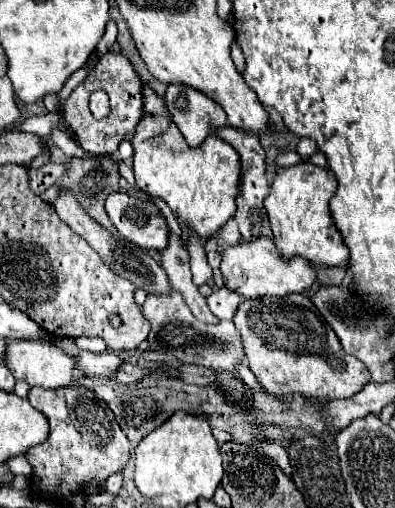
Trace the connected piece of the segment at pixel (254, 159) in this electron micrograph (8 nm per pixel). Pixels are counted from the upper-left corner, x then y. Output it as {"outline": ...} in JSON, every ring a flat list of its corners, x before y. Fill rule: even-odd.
{"outline":[[225,126,221,130,217,130,217,136,231,144,237,154,239,154,239,162,241,162,241,182,239,182,239,194,237,194,237,212,235,212,235,220,241,232,243,240,251,240,257,236,271,236,271,226,267,220,267,212,263,208,263,200,269,194,269,182,267,182,267,164,265,164,265,150,259,144,259,138,255,134,245,134,241,130,235,130,231,126]]}

